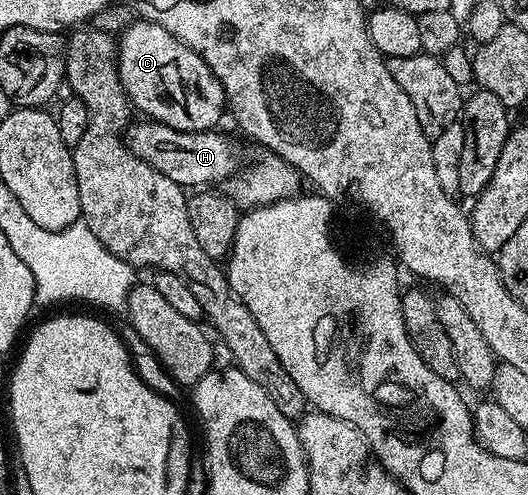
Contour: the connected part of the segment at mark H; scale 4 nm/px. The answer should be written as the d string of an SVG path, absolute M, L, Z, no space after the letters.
M150 118L140 119L132 123L125 133L128 148L137 158L149 162L153 170L161 170L165 178L173 178L185 190L199 190L204 186L213 186L215 182L222 183L236 171L235 144L227 136L222 136L219 130L209 132L186 132L173 130L173 126L159 124Z

